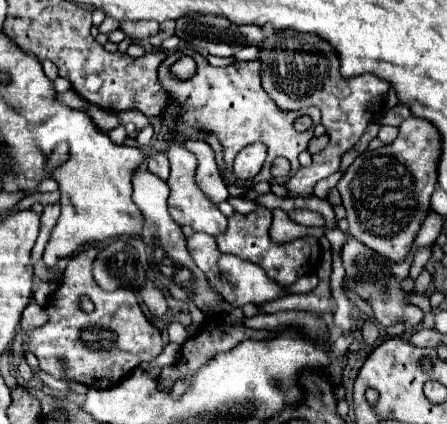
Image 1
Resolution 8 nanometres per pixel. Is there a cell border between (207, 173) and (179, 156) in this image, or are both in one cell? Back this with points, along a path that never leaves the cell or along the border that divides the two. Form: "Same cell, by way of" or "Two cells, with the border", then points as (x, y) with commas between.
Two cells, with the border (168, 145), (180, 143), (189, 152), (196, 154), (199, 160), (199, 167), (197, 167), (195, 176), (196, 183), (212, 201)

